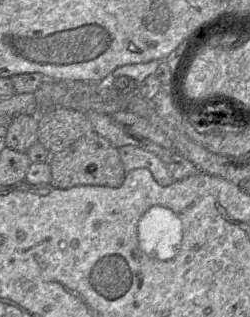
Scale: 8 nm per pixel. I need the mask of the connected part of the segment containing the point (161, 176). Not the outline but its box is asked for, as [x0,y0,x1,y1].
[118,145,175,186]

